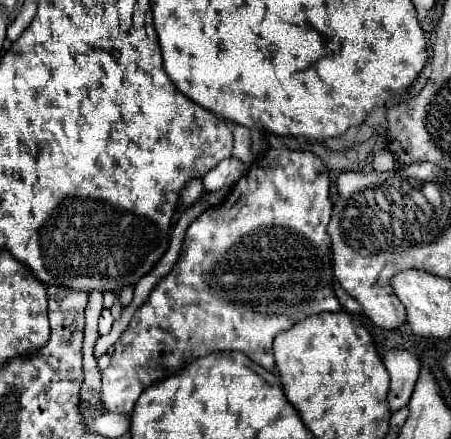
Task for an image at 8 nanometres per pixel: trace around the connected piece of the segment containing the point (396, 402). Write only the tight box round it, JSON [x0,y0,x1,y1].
[384,348,420,412]

